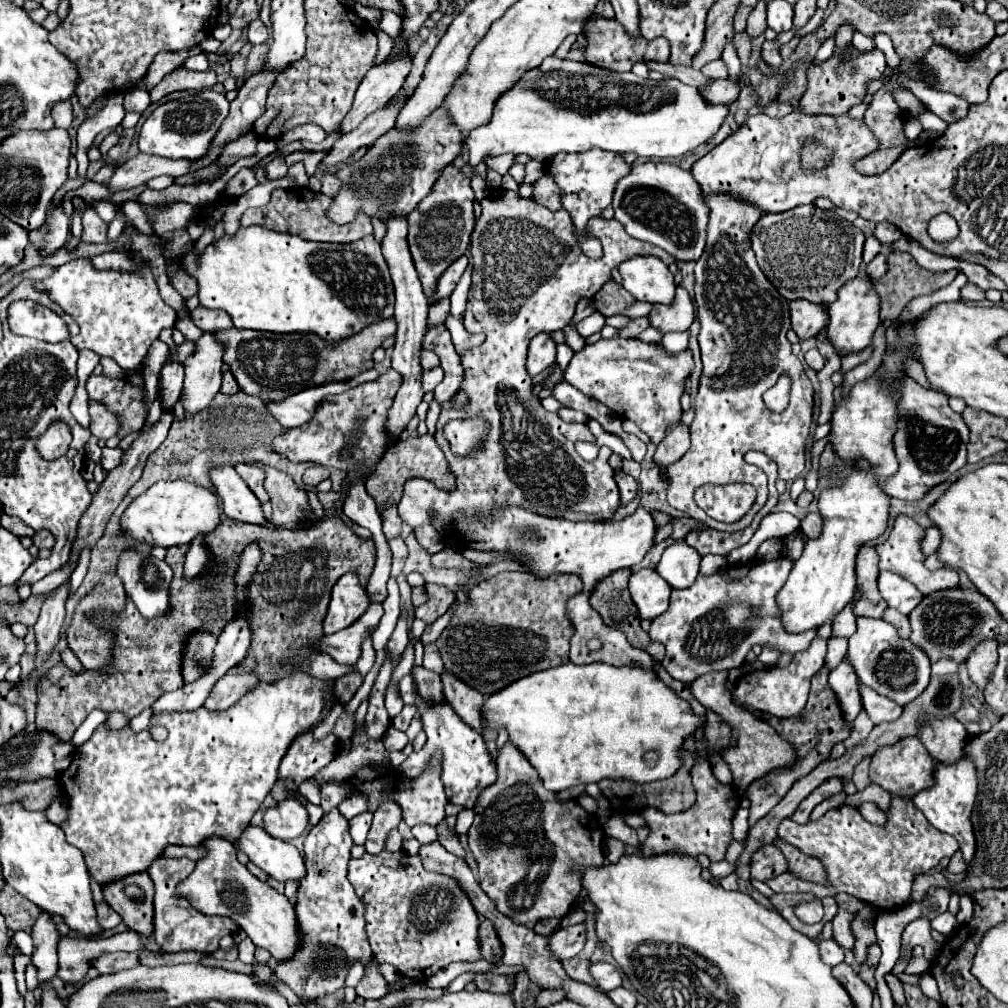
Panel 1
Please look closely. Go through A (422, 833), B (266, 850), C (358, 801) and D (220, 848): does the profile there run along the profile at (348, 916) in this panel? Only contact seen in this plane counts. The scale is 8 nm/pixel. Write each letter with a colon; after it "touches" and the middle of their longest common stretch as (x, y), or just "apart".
A: apart
B: touches (304, 867)
C: touches (342, 814)
D: touches (297, 935)

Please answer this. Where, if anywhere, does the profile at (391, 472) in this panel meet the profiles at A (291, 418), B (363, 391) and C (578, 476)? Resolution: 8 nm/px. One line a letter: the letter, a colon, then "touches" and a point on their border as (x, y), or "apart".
A: apart
B: touches (383, 453)
C: touches (431, 481)

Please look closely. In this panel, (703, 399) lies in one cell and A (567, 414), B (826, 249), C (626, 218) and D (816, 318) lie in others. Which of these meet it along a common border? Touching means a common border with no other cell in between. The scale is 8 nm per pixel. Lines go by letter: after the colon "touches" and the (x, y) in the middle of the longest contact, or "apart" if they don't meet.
A: apart
B: touches (760, 266)
C: touches (705, 229)
D: touches (789, 314)

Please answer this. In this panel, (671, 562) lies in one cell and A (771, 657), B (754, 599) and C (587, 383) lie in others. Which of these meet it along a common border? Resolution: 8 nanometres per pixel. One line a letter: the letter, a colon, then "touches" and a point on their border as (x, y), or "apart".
A: apart
B: touches (688, 586)
C: apart

